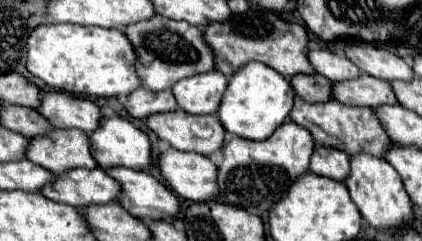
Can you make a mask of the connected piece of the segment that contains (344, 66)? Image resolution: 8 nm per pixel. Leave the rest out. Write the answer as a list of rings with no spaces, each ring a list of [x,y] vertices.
[[[307,50],[307,58],[313,64],[313,70],[331,82],[351,80],[351,78],[359,76],[359,70],[353,62],[349,62],[345,56],[337,56],[329,50]]]

